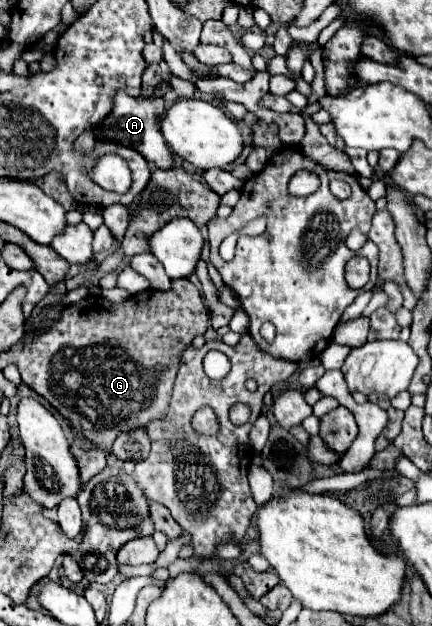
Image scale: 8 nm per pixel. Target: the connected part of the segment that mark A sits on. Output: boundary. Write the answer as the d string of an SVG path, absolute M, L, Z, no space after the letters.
M116 90L112 112L98 126L92 126L90 130L84 130L76 138L74 150L78 150L82 156L90 156L90 152L94 150L94 146L98 142L114 142L114 144L122 144L122 146L138 150L148 162L154 162L158 168L166 170L166 168L172 166L172 154L170 154L170 148L166 146L166 142L162 138L160 124L156 120L158 114L164 114L164 102L162 102L162 98L140 100L140 98L128 96L122 90Z

